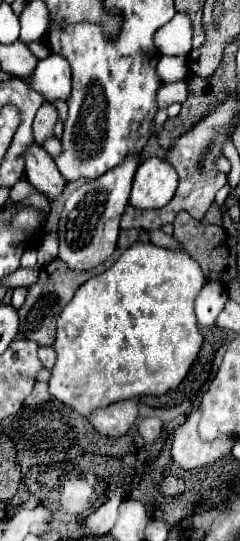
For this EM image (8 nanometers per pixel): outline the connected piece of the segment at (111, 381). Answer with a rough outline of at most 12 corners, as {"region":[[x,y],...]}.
{"region":[[134,243],[58,319],[54,399],[176,389],[202,347],[186,249]]}

